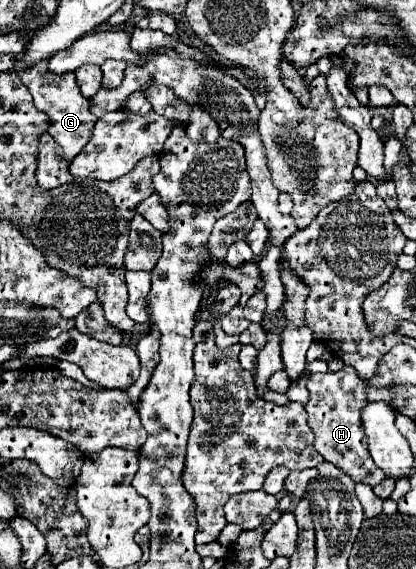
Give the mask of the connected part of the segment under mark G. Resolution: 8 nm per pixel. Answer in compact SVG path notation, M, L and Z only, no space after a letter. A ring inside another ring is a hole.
M41 60L39 64L35 64L27 70L19 70L17 74L23 80L23 84L29 88L33 102L35 102L35 108L49 116L49 130L47 132L55 138L55 142L59 146L63 146L63 158L67 162L71 162L83 150L83 146L91 140L91 132L97 122L97 116L89 110L89 100L79 92L79 84L75 80L75 74L67 72L67 74L55 76L47 70L45 60Z

